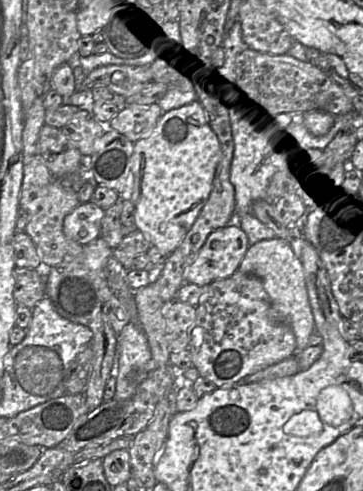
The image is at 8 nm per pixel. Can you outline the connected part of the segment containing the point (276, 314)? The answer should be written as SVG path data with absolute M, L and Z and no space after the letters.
M273 238L261 240L249 246L238 270L255 275L262 281L270 298L273 320L291 327L296 338L297 351L308 347L310 335L315 328L315 321L309 302L304 268L289 242Z

